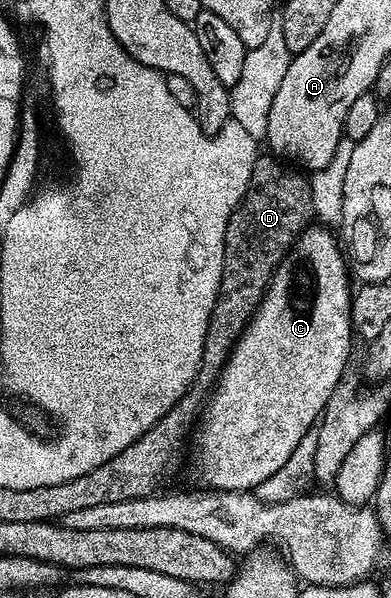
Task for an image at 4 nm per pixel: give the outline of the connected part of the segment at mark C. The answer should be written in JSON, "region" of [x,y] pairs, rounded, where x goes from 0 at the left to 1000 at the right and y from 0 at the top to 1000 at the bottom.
{"region":[[[793,376],[749,401],[747,413],[729,421],[719,431],[719,441],[698,453],[688,467],[688,478],[678,482],[678,493],[668,498],[668,507],[647,520],[627,548],[619,550],[604,577],[575,599],[575,609],[565,612],[550,639],[542,642],[535,667],[522,669],[519,686],[499,707],[499,734],[504,727],[504,794],[517,801],[527,816],[547,821],[634,821],[645,823],[662,809],[680,804],[683,798],[711,789],[734,768],[752,756],[757,744],[772,736],[775,727],[798,714],[811,714],[816,702],[829,696],[844,679],[852,659],[862,654],[862,645],[872,640],[872,632],[882,627],[882,612],[893,607],[893,590],[908,575],[908,555],[898,537],[898,510],[903,508],[903,487],[898,475],[898,453],[887,445],[887,428],[867,411],[867,400],[852,393],[839,378]]]}

